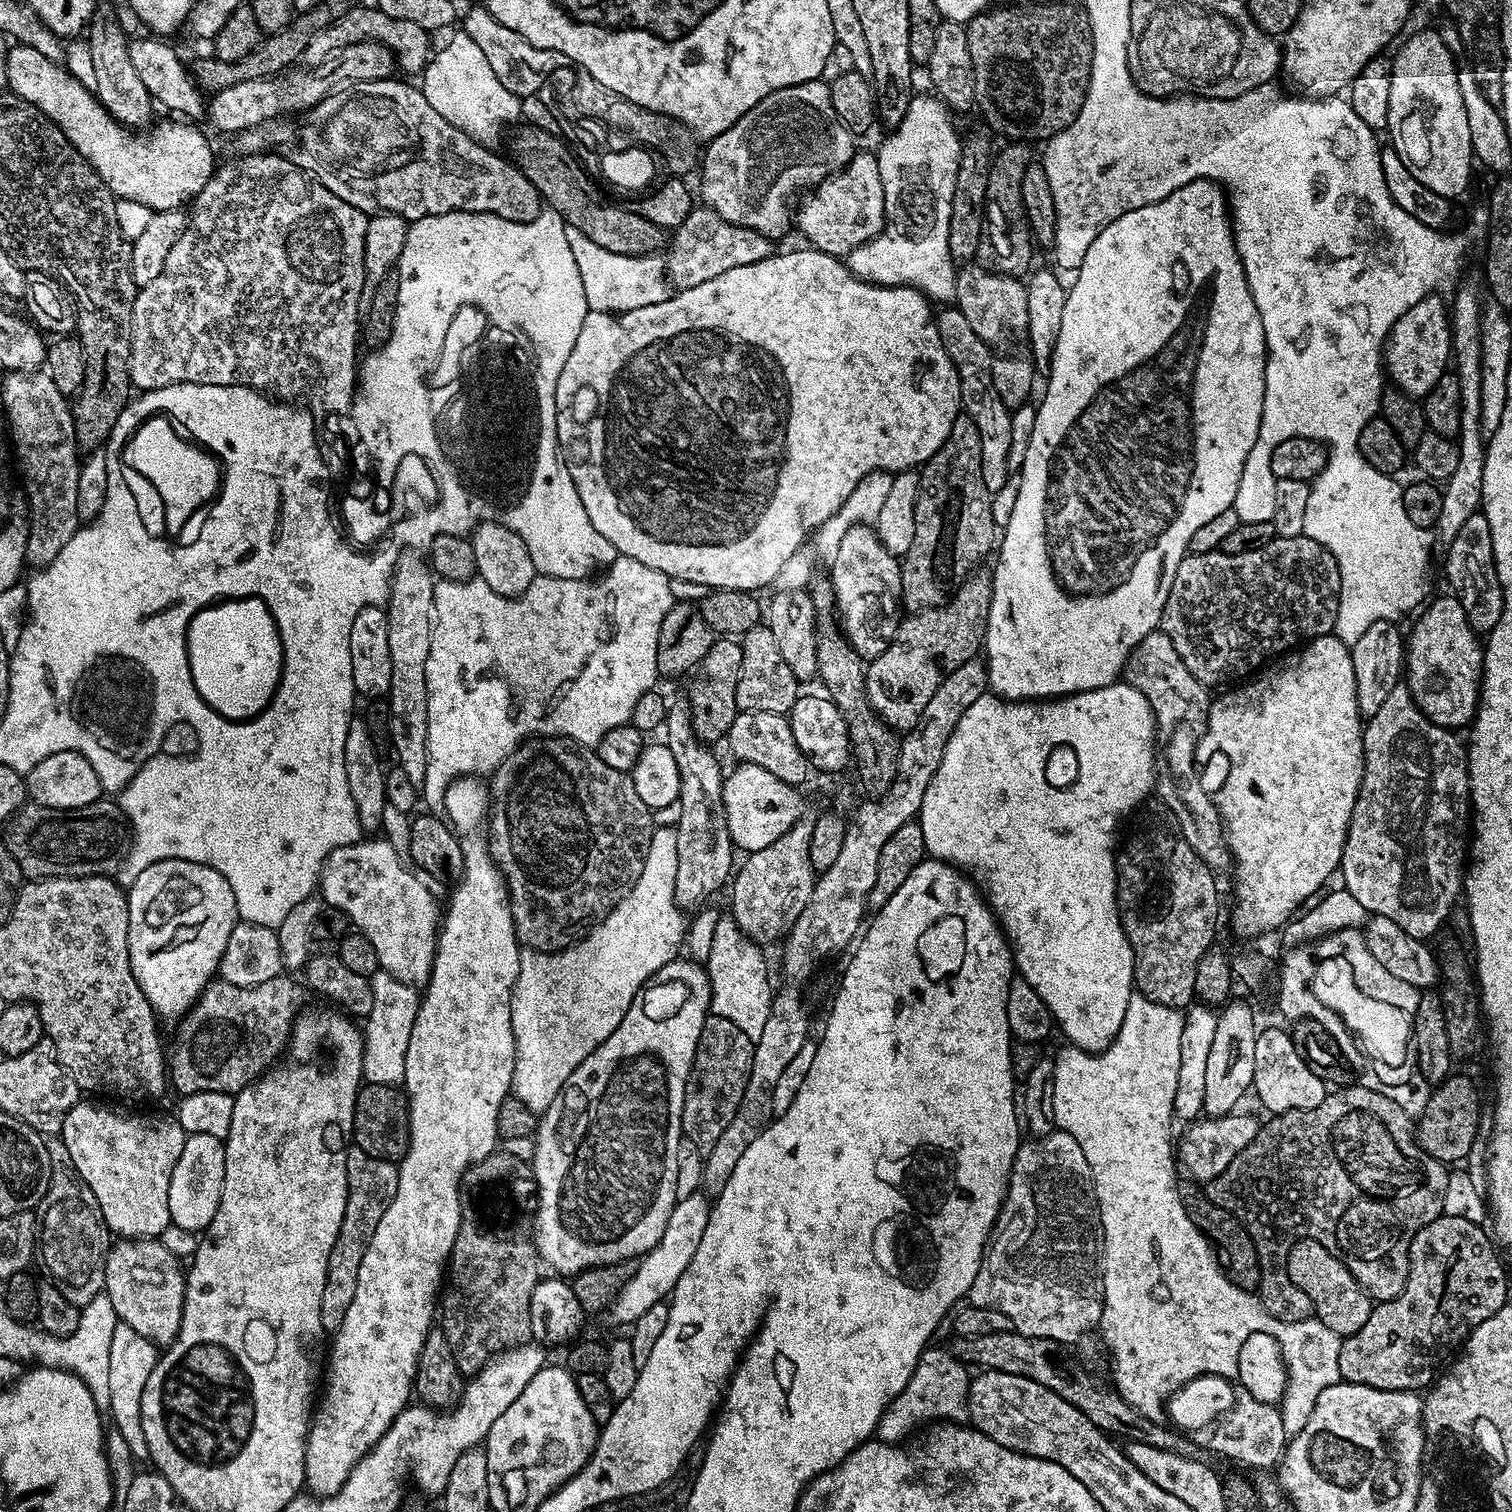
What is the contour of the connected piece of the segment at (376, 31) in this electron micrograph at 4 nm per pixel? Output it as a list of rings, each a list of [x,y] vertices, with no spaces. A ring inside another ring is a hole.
[[[378,6],[351,8],[346,14],[342,14],[342,18],[338,18],[338,22],[334,22],[334,26],[326,26],[326,30],[322,30],[322,34],[318,34],[310,42],[310,46],[306,46],[302,57],[303,63],[308,63],[305,64],[308,66],[320,66],[327,56],[335,57],[341,49],[349,48],[352,44],[361,44],[363,40],[385,44],[395,54],[401,73],[404,71],[420,74],[428,65],[430,33],[422,30],[422,26],[414,26],[414,22],[398,22],[398,18],[390,18],[390,14],[382,14],[382,10]]]

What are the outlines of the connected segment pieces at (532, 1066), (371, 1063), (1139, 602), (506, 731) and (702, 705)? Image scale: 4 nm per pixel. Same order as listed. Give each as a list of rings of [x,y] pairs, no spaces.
[[[668,838],[661,844],[659,841],[658,852],[659,848],[660,856],[650,854],[646,858],[636,885],[616,903],[612,913],[583,938],[560,952],[521,951],[518,978],[510,998],[510,1026],[514,1030],[516,1043],[511,1095],[526,1102],[534,1113],[542,1114],[548,1109],[572,1071],[587,1056],[591,1056],[599,1044],[606,1042],[614,1030],[618,1030],[626,1010],[630,1010],[630,1002],[634,1002],[640,989],[651,981],[655,972],[662,970],[662,966],[677,959],[685,947],[686,916],[676,903],[674,894],[678,874],[678,842],[675,838]]]
[[[386,971],[376,972],[370,979],[374,990],[374,1006],[362,1024],[364,1080],[370,1084],[400,1086],[403,1085],[406,1074],[406,1050],[410,1046],[410,1030],[414,1030],[414,1018],[418,1014],[420,996],[413,985],[394,978]]]
[[[1195,180],[1195,181],[1194,181],[1194,182],[1190,182],[1190,183],[1189,183],[1189,184],[1187,184],[1187,185],[1186,185],[1186,186],[1182,186],[1182,187],[1181,187],[1181,188],[1179,188],[1179,189],[1178,189],[1178,190],[1174,190],[1174,191],[1173,191],[1173,192],[1172,192],[1172,193],[1171,193],[1171,195],[1169,195],[1169,196],[1167,196],[1167,197],[1166,197],[1166,198],[1162,198],[1162,199],[1161,199],[1161,200],[1159,200],[1159,201],[1158,201],[1158,202],[1154,202],[1154,203],[1153,203],[1153,204],[1147,204],[1147,205],[1146,205],[1146,206],[1142,206],[1142,207],[1141,207],[1141,208],[1139,208],[1139,209],[1138,209],[1138,210],[1130,210],[1130,211],[1129,211],[1129,212],[1127,212],[1127,213],[1126,213],[1126,214],[1122,214],[1122,218],[1118,218],[1118,219],[1117,219],[1117,220],[1115,220],[1115,221],[1114,221],[1114,222],[1110,222],[1110,226],[1106,226],[1106,230],[1102,230],[1102,231],[1101,231],[1101,232],[1100,232],[1100,233],[1099,233],[1099,234],[1098,234],[1098,238],[1094,238],[1094,242],[1093,242],[1093,243],[1092,243],[1092,247],[1091,247],[1091,248],[1090,248],[1090,250],[1086,250],[1086,258],[1082,258],[1082,266],[1081,266],[1081,267],[1080,267],[1080,268],[1078,268],[1078,269],[1075,269],[1075,272],[1074,272],[1074,276],[1076,276],[1076,281],[1074,281],[1074,282],[1073,282],[1073,284],[1070,284],[1070,287],[1069,287],[1069,288],[1068,288],[1068,289],[1067,289],[1067,293],[1068,293],[1068,297],[1067,297],[1067,298],[1066,298],[1066,306],[1065,306],[1065,307],[1064,307],[1064,308],[1063,308],[1063,310],[1062,310],[1062,326],[1061,326],[1061,327],[1060,327],[1060,329],[1059,329],[1059,330],[1058,330],[1058,342],[1057,342],[1057,343],[1056,343],[1056,345],[1055,345],[1055,346],[1054,346],[1054,350],[1053,350],[1053,351],[1052,351],[1052,366],[1051,366],[1051,368],[1049,368],[1049,369],[1048,369],[1048,371],[1047,371],[1047,373],[1046,373],[1046,379],[1048,379],[1048,385],[1046,385],[1046,386],[1045,386],[1045,388],[1044,388],[1044,397],[1042,397],[1042,398],[1041,398],[1041,400],[1038,400],[1038,403],[1037,403],[1037,404],[1036,404],[1036,417],[1035,417],[1035,418],[1034,418],[1034,434],[1030,434],[1030,446],[1029,446],[1029,447],[1028,447],[1028,448],[1027,448],[1027,449],[1026,449],[1026,462],[1022,462],[1022,466],[1021,466],[1021,467],[1020,467],[1020,470],[1019,470],[1019,473],[1018,473],[1018,498],[1017,498],[1017,500],[1015,500],[1015,502],[1014,502],[1014,510],[1013,510],[1013,512],[1011,512],[1011,514],[1010,514],[1010,522],[1009,522],[1009,523],[1008,523],[1008,524],[1007,524],[1007,526],[1005,526],[1005,527],[1004,527],[1004,528],[1003,528],[1003,530],[1002,530],[1002,535],[1001,535],[1001,536],[1000,536],[1000,537],[999,537],[999,540],[998,540],[998,551],[997,551],[997,552],[996,552],[996,553],[995,553],[995,556],[996,556],[996,555],[997,555],[997,556],[996,556],[996,569],[994,569],[994,570],[992,570],[992,569],[991,569],[991,572],[990,572],[990,575],[991,575],[991,578],[992,578],[992,597],[991,597],[991,598],[990,598],[990,614],[989,614],[989,615],[988,615],[988,621],[987,621],[987,622],[986,622],[986,630],[985,630],[985,631],[984,631],[984,642],[983,642],[983,645],[982,645],[982,652],[983,652],[983,655],[985,655],[985,654],[986,654],[986,655],[988,655],[988,660],[987,660],[987,659],[986,659],[986,671],[987,671],[987,674],[988,674],[988,688],[989,688],[989,689],[991,689],[991,691],[992,691],[992,692],[993,692],[993,693],[995,693],[995,695],[997,695],[997,696],[999,696],[999,697],[1000,697],[1000,699],[1002,699],[1002,700],[1030,700],[1030,701],[1033,701],[1033,702],[1039,702],[1039,701],[1042,701],[1042,700],[1055,700],[1055,699],[1056,699],[1056,697],[1058,697],[1058,696],[1072,696],[1072,695],[1074,695],[1074,693],[1076,693],[1076,692],[1085,692],[1085,691],[1086,691],[1086,690],[1098,690],[1098,689],[1099,689],[1099,688],[1101,688],[1101,687],[1102,687],[1102,686],[1110,686],[1110,685],[1111,685],[1111,684],[1114,684],[1114,683],[1117,683],[1117,681],[1119,681],[1119,680],[1120,680],[1120,679],[1121,679],[1121,676],[1122,676],[1122,673],[1123,673],[1123,670],[1124,670],[1124,665],[1125,665],[1125,664],[1127,664],[1127,662],[1128,662],[1128,659],[1129,659],[1129,658],[1130,658],[1130,654],[1131,654],[1131,653],[1132,653],[1132,652],[1133,652],[1133,650],[1135,650],[1135,648],[1136,648],[1136,647],[1137,647],[1137,646],[1138,646],[1138,642],[1142,642],[1142,638],[1146,638],[1146,637],[1147,637],[1147,636],[1149,636],[1149,634],[1151,634],[1151,632],[1155,632],[1155,631],[1157,631],[1157,629],[1159,629],[1159,626],[1160,626],[1160,619],[1161,619],[1161,618],[1162,618],[1162,610],[1163,610],[1163,609],[1164,609],[1164,607],[1165,607],[1165,606],[1166,606],[1166,598],[1167,598],[1167,597],[1168,597],[1168,595],[1169,595],[1169,594],[1170,594],[1170,586],[1174,586],[1174,574],[1175,574],[1175,573],[1176,573],[1176,571],[1177,571],[1177,570],[1178,570],[1178,566],[1179,566],[1179,565],[1180,565],[1180,563],[1181,563],[1181,562],[1182,562],[1182,561],[1183,561],[1183,560],[1184,560],[1184,558],[1185,558],[1185,556],[1187,556],[1187,555],[1189,555],[1189,550],[1188,550],[1188,547],[1189,547],[1189,546],[1190,546],[1190,538],[1194,538],[1194,533],[1195,533],[1195,532],[1196,532],[1196,531],[1197,531],[1197,530],[1198,530],[1198,529],[1200,529],[1200,527],[1202,527],[1202,525],[1204,525],[1204,523],[1205,523],[1205,522],[1210,522],[1210,521],[1211,521],[1211,520],[1212,520],[1212,519],[1213,519],[1213,518],[1215,518],[1215,517],[1216,517],[1216,516],[1217,516],[1217,514],[1222,514],[1222,510],[1226,510],[1226,509],[1227,509],[1227,508],[1230,508],[1230,507],[1231,507],[1231,506],[1232,506],[1232,503],[1233,503],[1233,502],[1234,502],[1234,494],[1238,494],[1238,481],[1239,481],[1239,480],[1240,480],[1240,479],[1241,479],[1241,478],[1242,478],[1242,466],[1246,466],[1246,458],[1247,458],[1247,456],[1249,456],[1249,454],[1250,454],[1250,449],[1251,449],[1251,448],[1252,448],[1252,447],[1254,447],[1254,442],[1258,442],[1258,426],[1259,426],[1259,425],[1260,425],[1260,423],[1261,423],[1261,422],[1262,422],[1262,402],[1263,402],[1263,401],[1264,401],[1264,399],[1265,399],[1265,398],[1266,398],[1266,362],[1267,362],[1267,361],[1268,361],[1268,347],[1267,347],[1267,346],[1266,346],[1266,334],[1265,334],[1265,333],[1264,333],[1264,331],[1263,331],[1263,330],[1262,330],[1262,318],[1261,318],[1261,317],[1260,317],[1260,315],[1259,315],[1259,314],[1258,314],[1258,306],[1254,306],[1254,298],[1253,298],[1253,297],[1252,297],[1252,295],[1251,295],[1251,294],[1250,294],[1250,286],[1249,286],[1249,285],[1248,285],[1248,279],[1247,279],[1247,278],[1246,278],[1246,274],[1245,274],[1245,273],[1244,273],[1244,267],[1243,267],[1243,266],[1242,266],[1242,262],[1241,262],[1241,261],[1240,261],[1240,255],[1239,255],[1239,254],[1238,254],[1238,250],[1237,250],[1237,249],[1236,249],[1236,243],[1235,243],[1235,242],[1234,242],[1234,238],[1233,238],[1233,237],[1232,237],[1232,217],[1231,217],[1231,215],[1230,215],[1230,209],[1229,209],[1229,206],[1228,206],[1228,201],[1227,201],[1227,199],[1226,199],[1226,193],[1225,193],[1225,191],[1224,191],[1224,189],[1223,189],[1223,187],[1221,187],[1221,185],[1219,185],[1219,184],[1217,184],[1217,183],[1216,183],[1216,181],[1215,181],[1215,180]]]
[[[617,555],[616,561],[603,574],[586,580],[570,578],[550,578],[536,575],[526,586],[521,596],[503,596],[494,594],[490,586],[479,578],[456,582],[454,580],[435,581],[434,610],[436,619],[432,622],[430,638],[430,658],[426,658],[426,778],[422,785],[422,800],[429,804],[429,809],[441,807],[446,798],[446,790],[459,776],[479,777],[480,772],[491,773],[525,740],[538,736],[564,736],[574,744],[595,746],[600,743],[610,730],[629,723],[634,714],[634,706],[642,694],[653,691],[657,687],[656,680],[660,676],[658,670],[658,630],[662,630],[662,618],[674,603],[672,580],[666,574],[645,566],[629,556]]]
[[[717,638],[710,646],[706,658],[702,658],[702,662],[696,665],[691,677],[692,690],[686,694],[686,699],[692,707],[692,725],[698,738],[709,746],[715,745],[715,740],[723,741],[727,737],[736,717],[736,695],[743,649],[744,645],[739,639]]]

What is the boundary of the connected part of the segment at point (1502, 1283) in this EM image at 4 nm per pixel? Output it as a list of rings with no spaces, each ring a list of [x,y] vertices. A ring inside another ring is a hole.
[[[1445,1215],[1422,1225],[1410,1242],[1408,1277],[1404,1289],[1393,1300],[1379,1301],[1373,1307],[1370,1318],[1366,1318],[1366,1326],[1362,1326],[1362,1330],[1353,1336],[1341,1339],[1338,1354],[1341,1381],[1399,1392],[1427,1389],[1437,1379],[1441,1365],[1463,1345],[1468,1335],[1482,1326],[1490,1314],[1502,1310],[1502,1306],[1510,1299],[1508,1276],[1504,1273],[1504,1267],[1505,1261],[1493,1237],[1481,1225],[1466,1222],[1466,1218]]]

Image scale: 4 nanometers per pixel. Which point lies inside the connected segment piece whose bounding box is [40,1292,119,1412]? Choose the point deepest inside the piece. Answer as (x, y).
(85, 1353)

